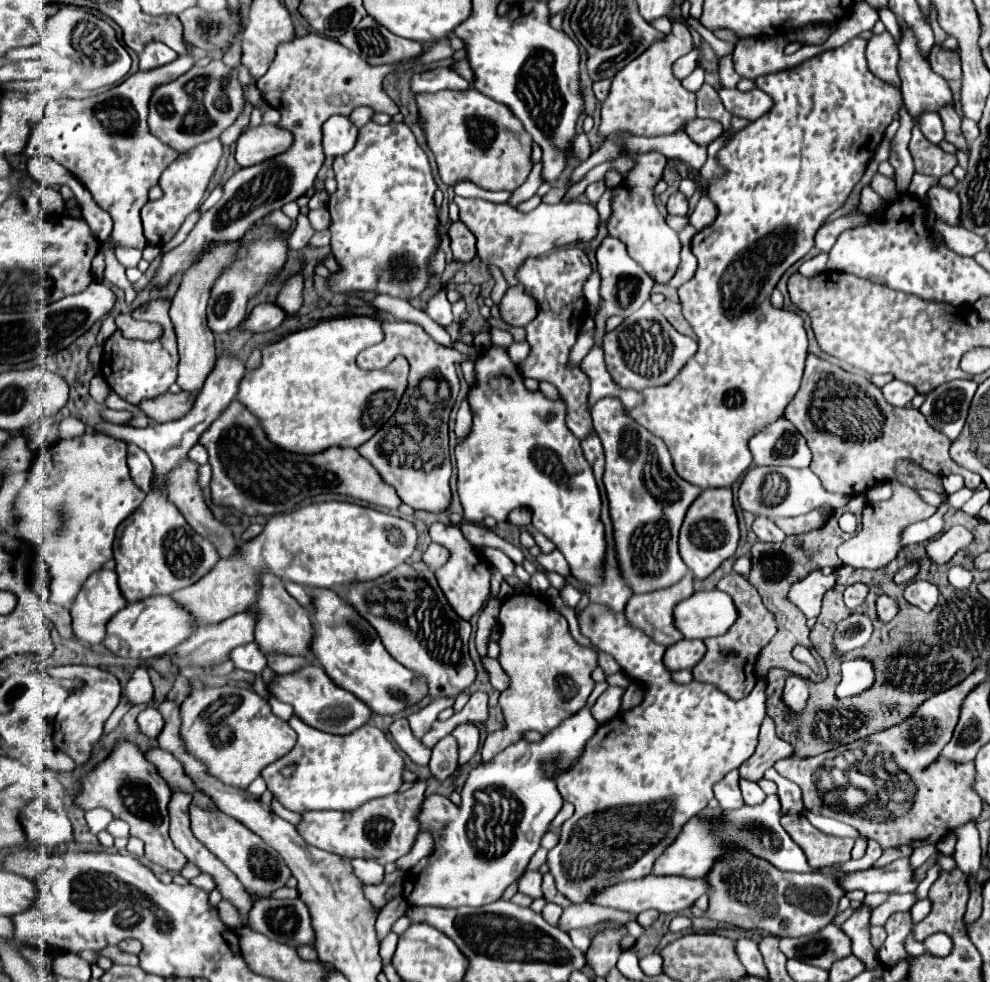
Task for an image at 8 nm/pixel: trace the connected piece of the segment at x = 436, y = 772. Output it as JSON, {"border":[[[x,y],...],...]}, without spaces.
{"border":[[[452,736],[442,738],[434,748],[432,748],[432,760],[430,760],[430,772],[436,780],[444,782],[456,768],[458,760],[458,744]]]}

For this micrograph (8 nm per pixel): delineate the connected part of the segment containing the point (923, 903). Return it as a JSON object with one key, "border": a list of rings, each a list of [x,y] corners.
{"border":[[[926,898],[926,900],[918,900],[918,902],[910,908],[910,914],[912,914],[914,924],[920,922],[928,912],[930,912],[930,900],[928,900],[928,898]]]}

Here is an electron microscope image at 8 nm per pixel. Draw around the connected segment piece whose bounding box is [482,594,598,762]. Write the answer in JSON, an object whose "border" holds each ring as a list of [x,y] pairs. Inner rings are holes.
{"border":[[[512,596],[504,608],[500,622],[500,664],[510,676],[510,686],[500,694],[500,708],[506,718],[506,728],[488,734],[482,746],[482,762],[492,760],[508,744],[522,738],[524,730],[538,730],[548,734],[562,720],[576,714],[586,706],[586,700],[594,688],[592,672],[598,666],[596,652],[580,646],[568,630],[568,622],[562,614],[534,596]]]}

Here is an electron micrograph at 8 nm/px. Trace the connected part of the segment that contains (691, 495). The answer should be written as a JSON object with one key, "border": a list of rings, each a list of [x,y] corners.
{"border":[[[618,398],[598,400],[592,406],[592,420],[606,452],[604,486],[610,502],[620,576],[634,594],[668,588],[688,572],[678,554],[678,530],[688,506],[702,490],[674,472],[664,442],[632,422]]]}

